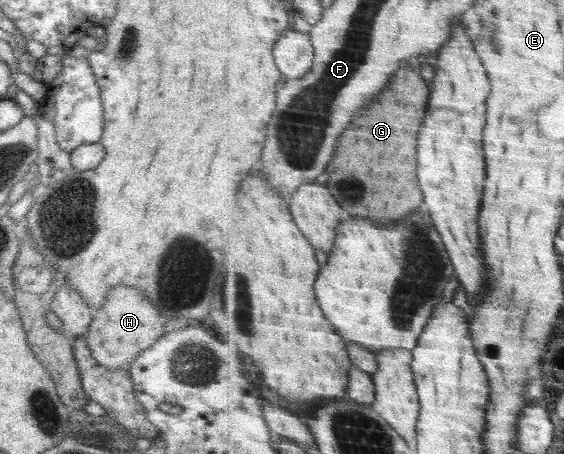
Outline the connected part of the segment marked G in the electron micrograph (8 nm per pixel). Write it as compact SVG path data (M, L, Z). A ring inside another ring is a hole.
M404 68L396 72L392 84L376 98L372 106L366 108L366 114L354 122L354 128L346 130L344 138L340 138L338 142L336 158L332 160L332 166L328 166L328 174L332 176L331 191L336 194L336 198L340 198L344 210L348 210L356 218L372 218L374 222L386 222L385 225L391 225L400 218L410 216L416 209L425 206L425 192L416 170L418 170L418 136L426 120L430 86L422 78L422 74L404 74L404 72L406 72Z

